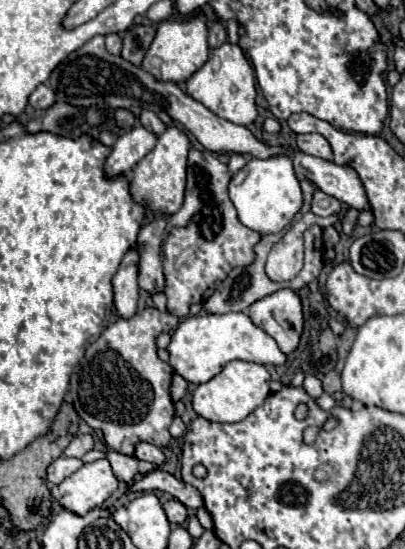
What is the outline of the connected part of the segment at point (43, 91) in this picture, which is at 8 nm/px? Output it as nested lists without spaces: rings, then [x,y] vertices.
[[[38,85],[30,95],[30,105],[34,109],[48,109],[54,103],[54,91],[46,85]]]

